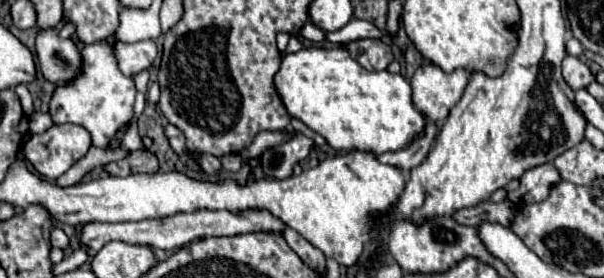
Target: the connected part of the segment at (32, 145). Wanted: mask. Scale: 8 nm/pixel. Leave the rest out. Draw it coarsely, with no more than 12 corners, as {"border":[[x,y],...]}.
{"border":[[76,124],[52,126],[24,144],[40,176],[56,180],[82,160],[91,136]]}

